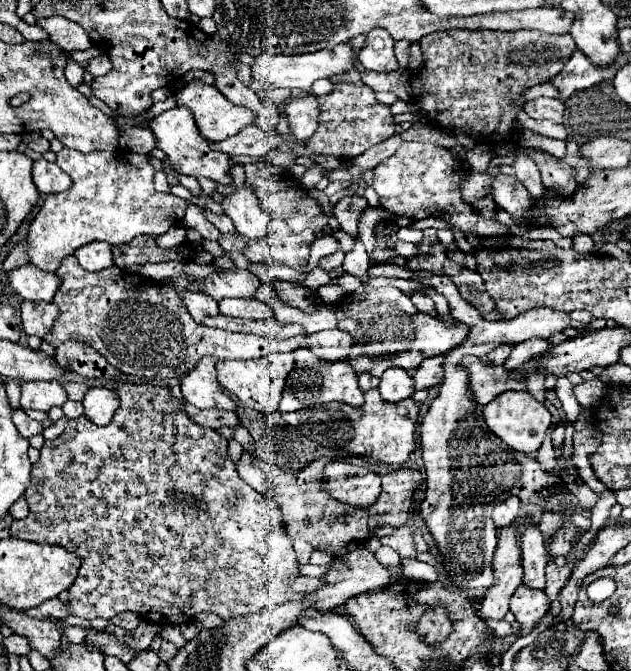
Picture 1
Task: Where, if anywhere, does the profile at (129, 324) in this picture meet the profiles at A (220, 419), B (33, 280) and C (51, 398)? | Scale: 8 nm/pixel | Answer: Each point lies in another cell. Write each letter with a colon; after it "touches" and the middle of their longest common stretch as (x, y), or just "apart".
A: apart
B: touches (58, 287)
C: apart

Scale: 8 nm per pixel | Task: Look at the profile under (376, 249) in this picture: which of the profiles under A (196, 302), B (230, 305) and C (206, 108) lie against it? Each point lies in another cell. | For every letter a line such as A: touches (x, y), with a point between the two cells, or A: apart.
A: apart
B: apart
C: apart

